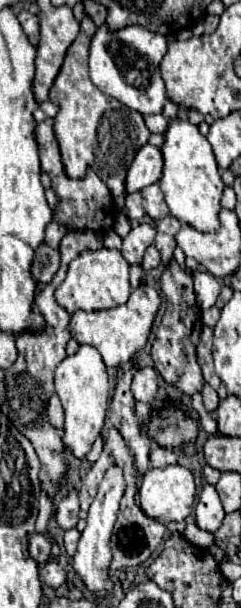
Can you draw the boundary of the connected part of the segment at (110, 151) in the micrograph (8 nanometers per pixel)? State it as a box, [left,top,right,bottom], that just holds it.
[50,16,150,208]

